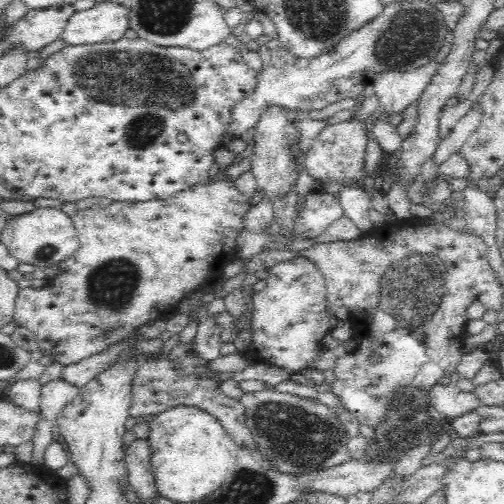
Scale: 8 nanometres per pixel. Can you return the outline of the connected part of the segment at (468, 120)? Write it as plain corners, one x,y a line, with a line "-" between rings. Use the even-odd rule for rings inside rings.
479,101
472,106
472,110
462,116
455,124
449,135
438,146
437,150
430,159
430,162
436,166
444,163
448,158
458,152
468,139
468,136
479,126
482,116
482,110
479,107

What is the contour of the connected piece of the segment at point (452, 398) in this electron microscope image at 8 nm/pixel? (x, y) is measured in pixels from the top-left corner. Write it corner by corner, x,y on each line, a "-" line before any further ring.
439,382
431,390
431,401
448,421
466,416
469,412
478,412
485,405
475,391
463,392
456,384
442,385

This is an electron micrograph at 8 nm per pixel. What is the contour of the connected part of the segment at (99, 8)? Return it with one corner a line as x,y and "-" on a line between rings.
100,3
92,8
75,11
58,38
66,47
112,43
120,40
128,30
124,6

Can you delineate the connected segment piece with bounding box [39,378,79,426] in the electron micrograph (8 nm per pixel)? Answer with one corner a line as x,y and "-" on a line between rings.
62,378
48,381
41,386
39,405
41,412
44,412
44,420
48,426
57,423
57,416
70,404
78,394
79,387
70,384

